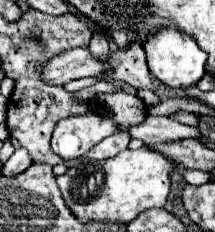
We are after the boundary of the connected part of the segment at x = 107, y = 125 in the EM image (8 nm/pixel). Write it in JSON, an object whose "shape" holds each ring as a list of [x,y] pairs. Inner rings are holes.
{"shape":[[[88,112],[84,116],[70,116],[58,122],[52,134],[52,150],[64,160],[74,160],[116,130],[118,126],[100,114]]]}

